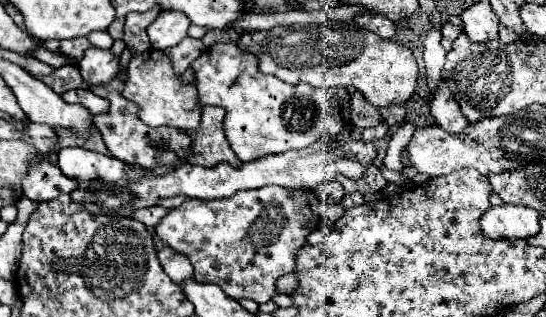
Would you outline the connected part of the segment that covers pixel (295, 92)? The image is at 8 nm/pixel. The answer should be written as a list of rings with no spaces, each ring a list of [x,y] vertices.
[[[215,44],[201,52],[199,58],[193,60],[193,68],[197,72],[197,94],[199,104],[223,106],[225,120],[223,130],[233,148],[233,152],[241,160],[257,160],[265,154],[281,154],[287,150],[307,148],[323,138],[335,138],[349,126],[349,110],[351,96],[345,88],[311,88],[309,84],[287,84],[275,76],[263,74],[259,70],[259,62],[253,54],[241,50],[237,44]]]

